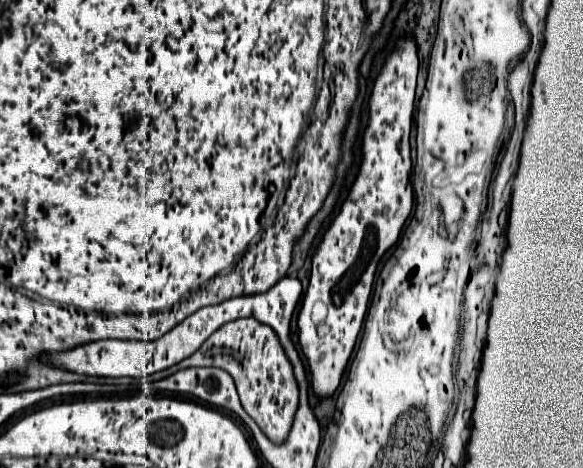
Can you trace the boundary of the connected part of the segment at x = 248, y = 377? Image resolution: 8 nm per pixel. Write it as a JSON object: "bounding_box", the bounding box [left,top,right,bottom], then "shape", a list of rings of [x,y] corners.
{"bounding_box":[173,317,299,441],"shape":[[[253,317],[229,322],[217,329],[199,351],[195,351],[185,361],[173,365],[175,371],[187,367],[221,367],[229,371],[237,385],[243,409],[255,419],[255,423],[271,441],[285,441],[285,435],[289,435],[293,423],[293,413],[299,403],[299,389],[291,365],[271,327],[259,323]]]}

